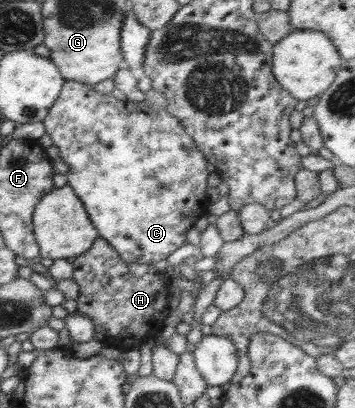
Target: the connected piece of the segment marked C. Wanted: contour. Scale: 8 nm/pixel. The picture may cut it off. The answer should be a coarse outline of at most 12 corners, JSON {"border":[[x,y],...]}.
{"border":[[67,80],[42,121],[124,262],[207,215],[209,162],[165,107]]}

